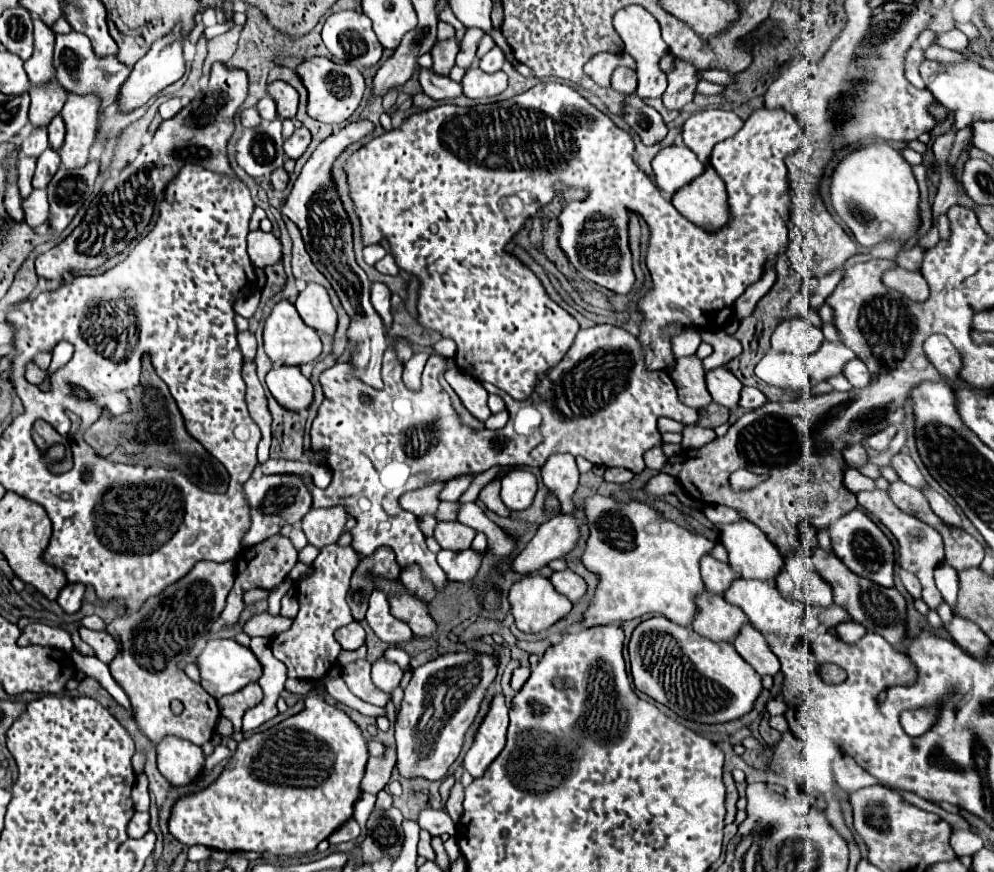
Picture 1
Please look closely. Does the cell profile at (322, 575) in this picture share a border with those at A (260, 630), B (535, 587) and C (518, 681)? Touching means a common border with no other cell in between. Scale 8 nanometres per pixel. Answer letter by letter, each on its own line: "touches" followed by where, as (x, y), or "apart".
A: touches (282, 631)
B: apart
C: apart

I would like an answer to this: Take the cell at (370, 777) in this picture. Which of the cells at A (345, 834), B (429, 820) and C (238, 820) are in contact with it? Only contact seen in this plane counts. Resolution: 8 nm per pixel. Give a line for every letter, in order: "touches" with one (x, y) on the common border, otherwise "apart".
A: apart
B: apart
C: touches (363, 774)

